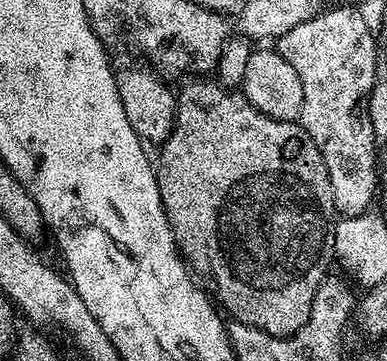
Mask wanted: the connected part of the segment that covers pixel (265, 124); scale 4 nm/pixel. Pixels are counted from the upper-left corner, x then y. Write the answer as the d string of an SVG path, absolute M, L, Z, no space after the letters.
M193 76L193 81L188 81L181 87L180 93L174 97L174 118L176 126L171 126L170 132L165 136L160 149L160 165L155 166L156 182L160 192L160 202L164 205L164 213L168 217L168 223L194 223L196 227L204 225L208 229L208 235L214 231L214 227L222 227L224 231L224 247L220 247L220 253L224 253L224 261L208 261L208 265L220 265L218 269L224 271L224 297L218 302L224 310L228 309L229 318L241 321L243 325L253 325L262 331L266 331L275 337L289 337L297 333L306 323L306 319L312 310L312 300L318 291L320 284L324 282L329 272L328 264L333 264L333 226L336 205L332 202L332 188L326 171L326 163L310 135L295 121L279 121L262 115L254 106L244 98L243 92L225 89L218 80L205 79L203 76Z

